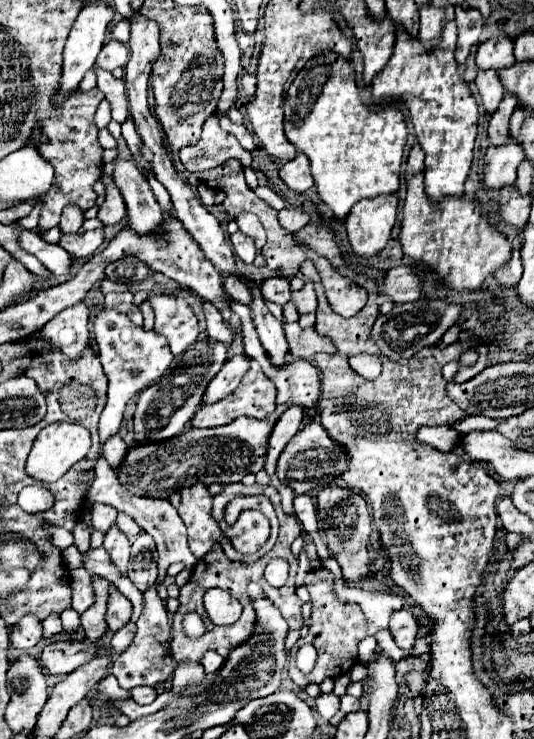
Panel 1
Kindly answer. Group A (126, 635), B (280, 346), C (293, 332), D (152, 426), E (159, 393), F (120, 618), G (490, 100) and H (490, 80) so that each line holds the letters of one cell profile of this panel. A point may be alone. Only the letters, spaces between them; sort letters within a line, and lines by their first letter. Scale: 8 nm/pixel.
A
B
C
D E
F
G H

